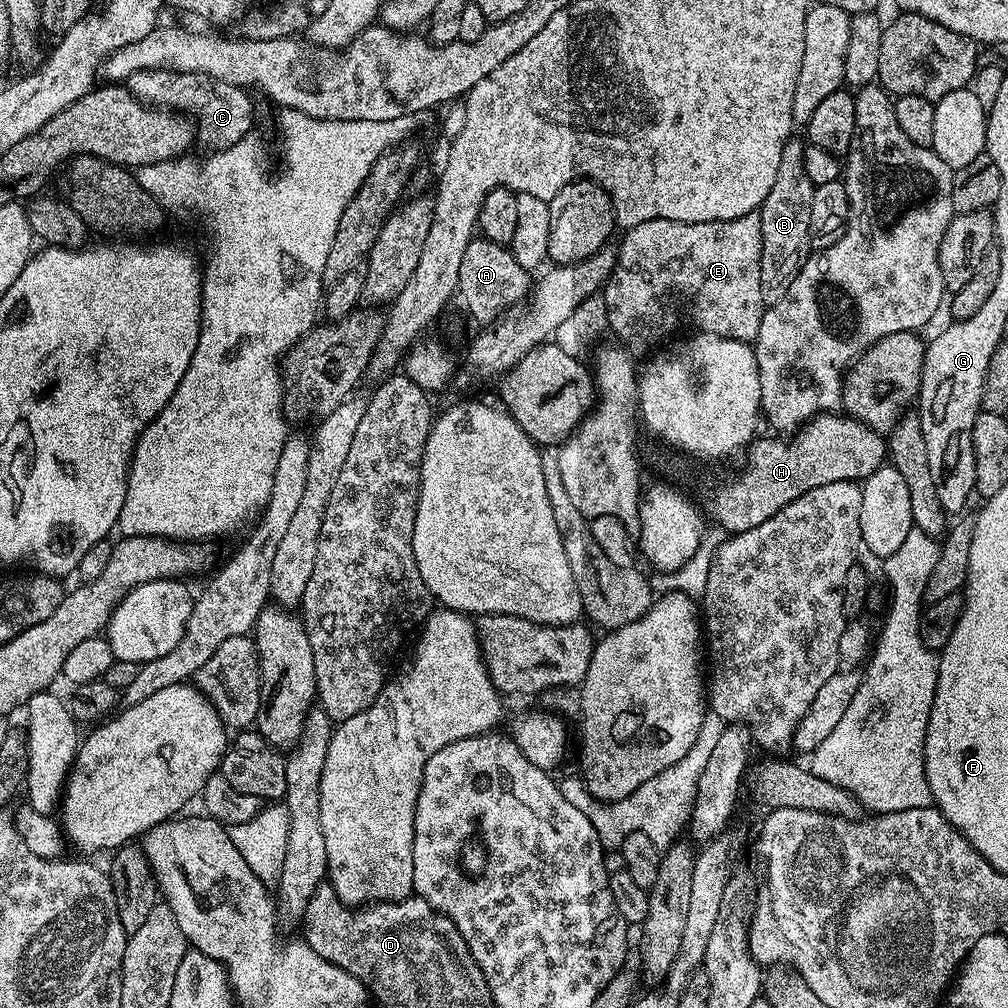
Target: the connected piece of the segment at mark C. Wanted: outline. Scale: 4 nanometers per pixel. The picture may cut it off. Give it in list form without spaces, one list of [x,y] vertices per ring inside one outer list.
[[[144,69],[132,73],[126,87],[137,100],[158,108],[167,108],[183,114],[194,121],[194,136],[207,150],[219,150],[234,146],[244,139],[252,129],[252,100],[245,89],[230,82],[200,73],[174,73],[164,69]]]

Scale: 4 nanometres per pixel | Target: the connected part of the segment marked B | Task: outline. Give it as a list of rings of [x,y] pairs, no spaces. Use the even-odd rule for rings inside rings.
[[[793,138],[786,142],[782,150],[782,166],[778,166],[778,178],[758,209],[762,230],[762,298],[765,305],[778,302],[778,298],[786,294],[790,282],[794,282],[813,251],[810,242],[810,202],[814,198],[814,185],[806,174],[806,144],[801,140]]]

